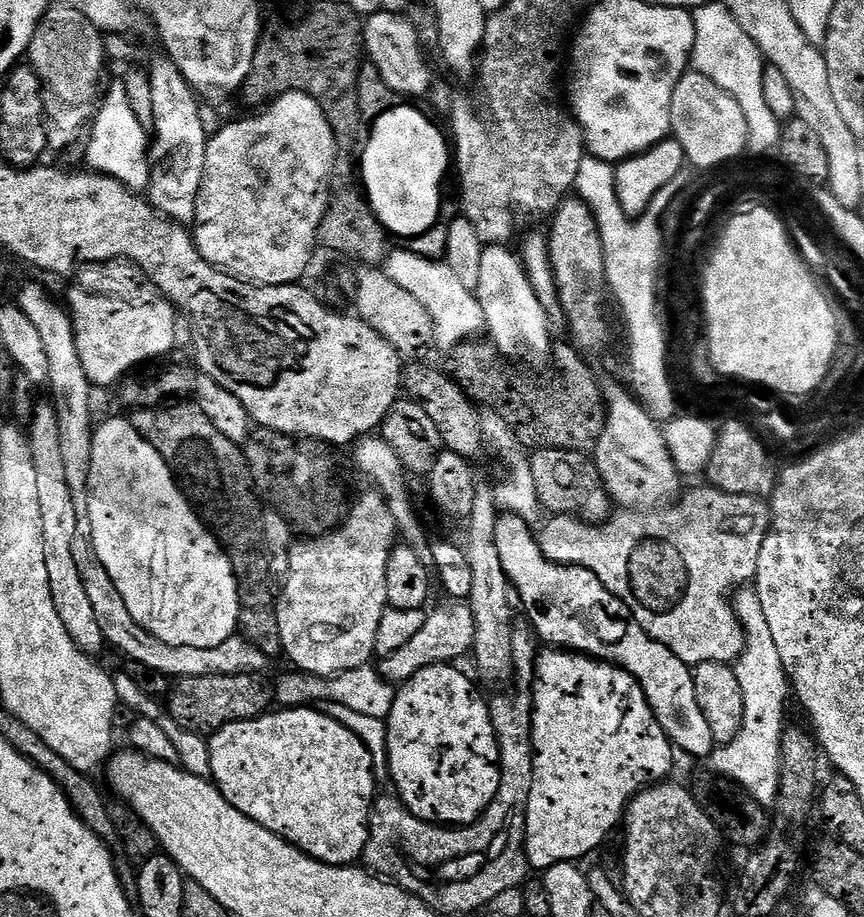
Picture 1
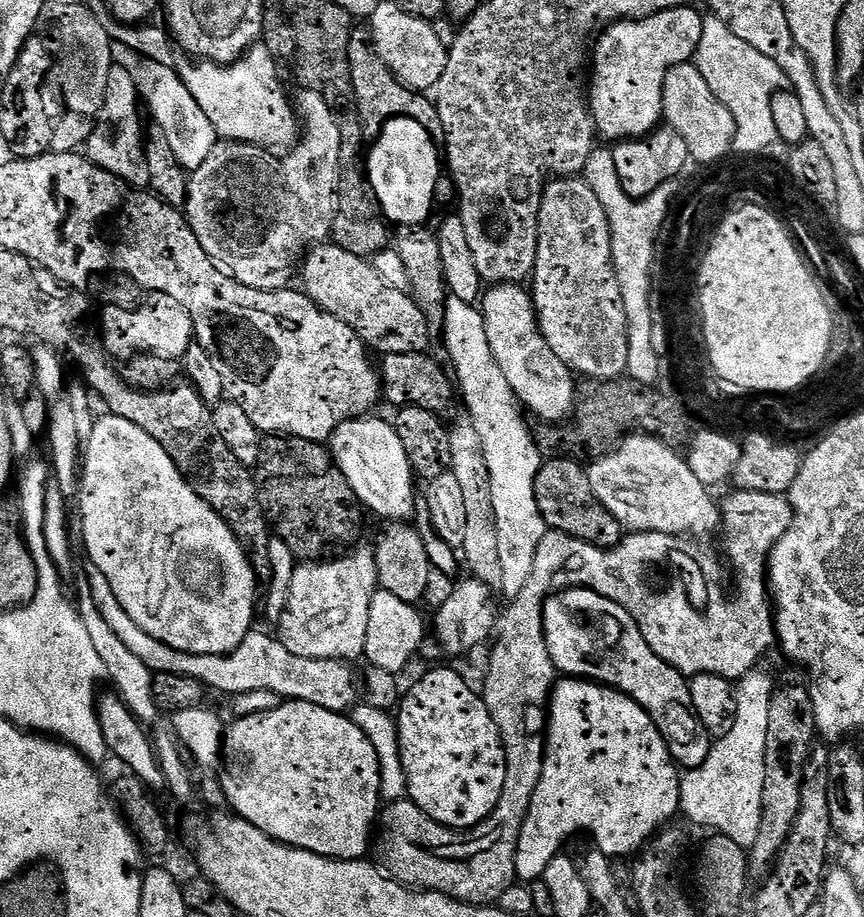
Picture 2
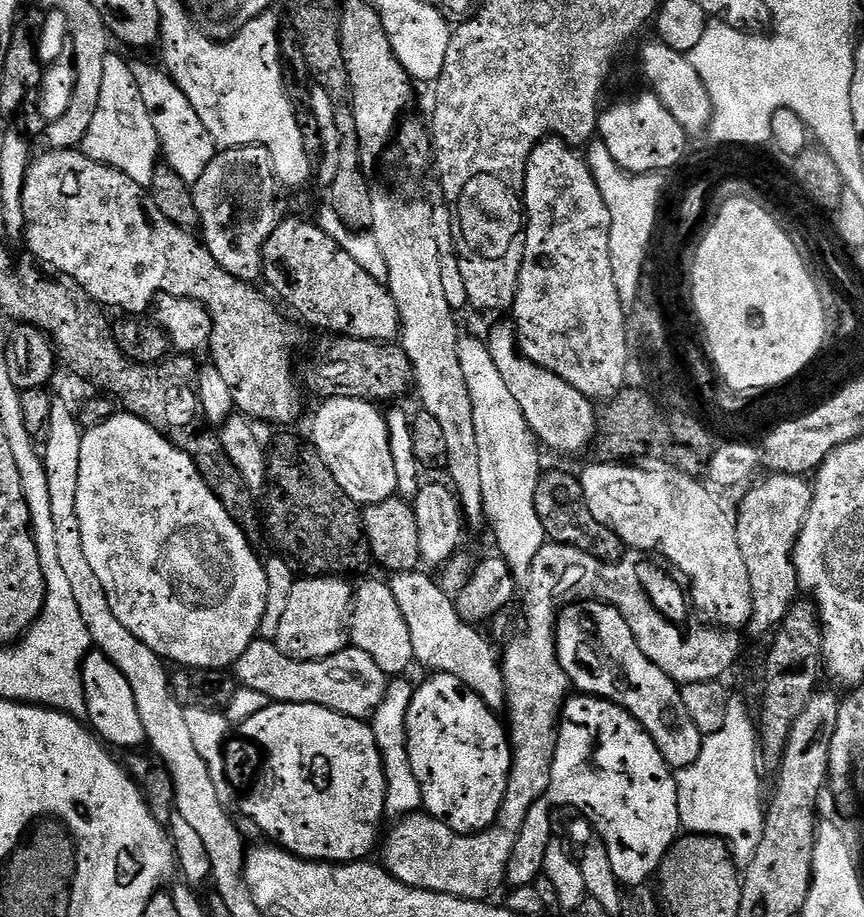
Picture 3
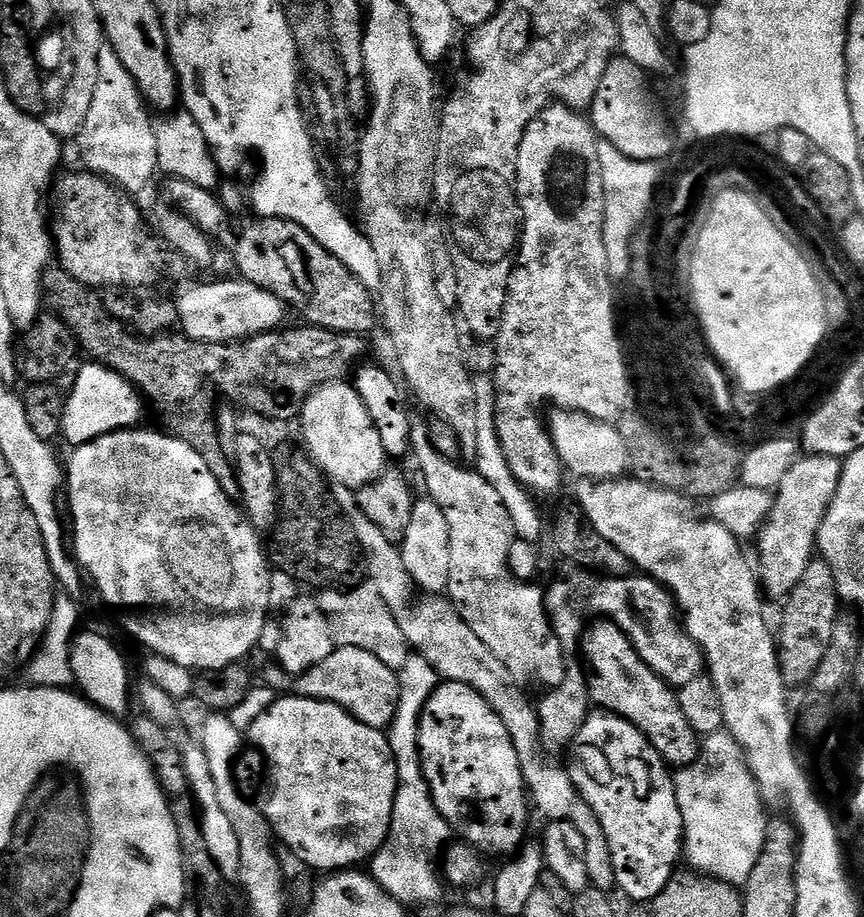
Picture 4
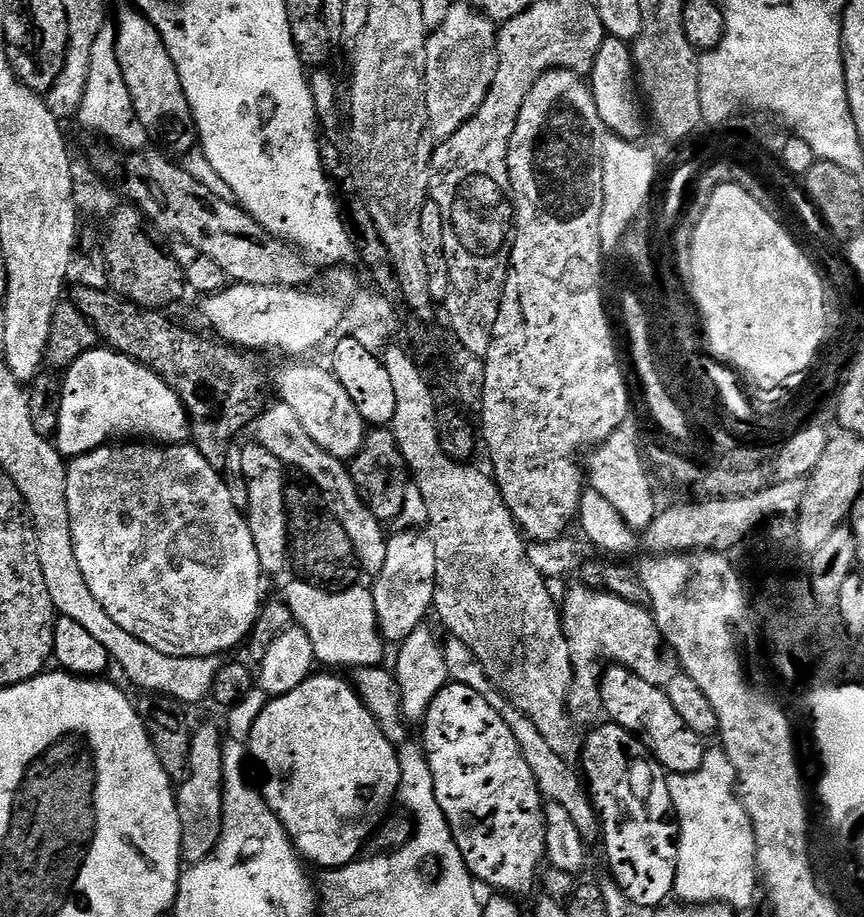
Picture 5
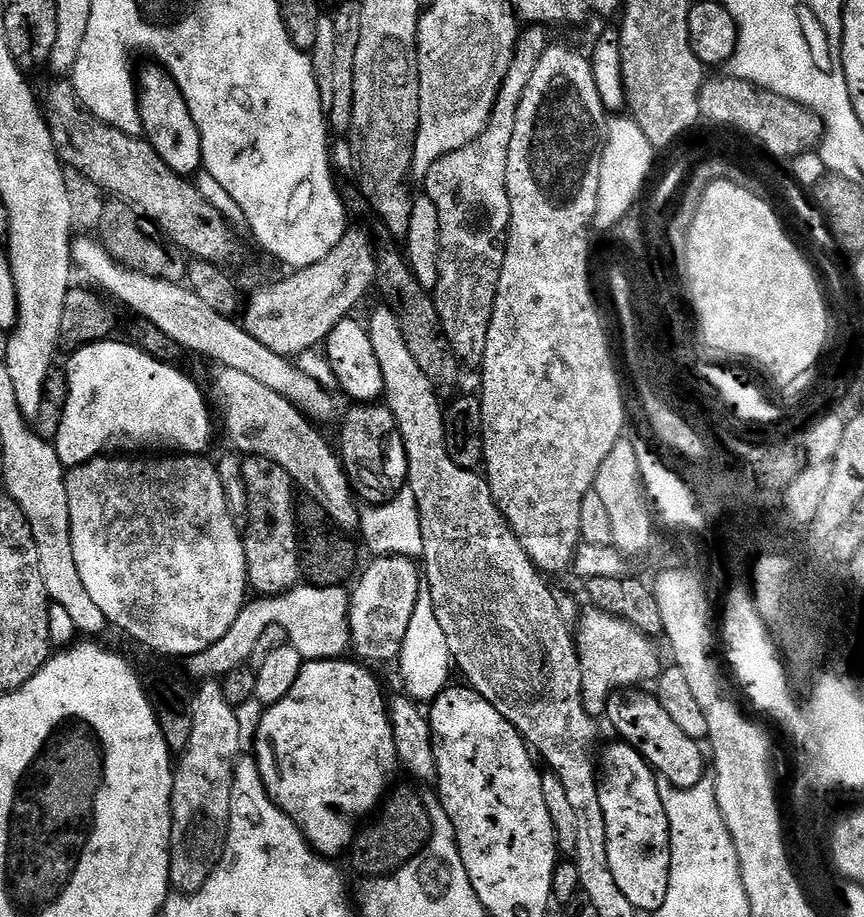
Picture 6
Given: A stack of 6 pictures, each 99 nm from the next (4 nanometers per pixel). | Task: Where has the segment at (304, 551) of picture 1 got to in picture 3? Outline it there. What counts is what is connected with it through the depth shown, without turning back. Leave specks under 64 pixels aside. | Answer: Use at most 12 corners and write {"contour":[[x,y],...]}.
{"contour":[[295,581],[274,639],[295,660],[349,647],[354,588]]}

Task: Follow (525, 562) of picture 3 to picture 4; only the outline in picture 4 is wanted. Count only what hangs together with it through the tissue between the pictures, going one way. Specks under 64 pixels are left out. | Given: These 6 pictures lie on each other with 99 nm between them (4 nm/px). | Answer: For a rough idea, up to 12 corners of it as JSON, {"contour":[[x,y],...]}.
{"contour":[[477,375],[479,472],[510,514],[517,537],[536,542],[546,524],[516,480],[497,428],[493,377]]}

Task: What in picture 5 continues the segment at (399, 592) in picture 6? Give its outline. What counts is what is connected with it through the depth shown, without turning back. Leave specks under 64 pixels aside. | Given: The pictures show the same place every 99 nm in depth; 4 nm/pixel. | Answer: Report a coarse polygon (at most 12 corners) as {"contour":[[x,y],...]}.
{"contour":[[431,535],[388,536],[376,625],[403,642],[436,599]]}

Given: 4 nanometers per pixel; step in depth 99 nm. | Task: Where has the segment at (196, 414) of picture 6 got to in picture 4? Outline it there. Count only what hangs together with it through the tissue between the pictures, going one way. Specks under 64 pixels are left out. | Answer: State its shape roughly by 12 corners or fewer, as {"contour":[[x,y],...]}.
{"contour":[[88,362],[67,393],[72,446],[137,427],[146,404],[122,374]]}

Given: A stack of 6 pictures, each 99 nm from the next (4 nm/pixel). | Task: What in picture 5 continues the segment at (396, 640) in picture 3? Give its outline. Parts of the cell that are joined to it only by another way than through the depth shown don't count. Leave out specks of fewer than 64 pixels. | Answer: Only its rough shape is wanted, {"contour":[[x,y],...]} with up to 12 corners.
{"contour":[[299,578],[282,600],[317,661],[385,663],[371,587]]}

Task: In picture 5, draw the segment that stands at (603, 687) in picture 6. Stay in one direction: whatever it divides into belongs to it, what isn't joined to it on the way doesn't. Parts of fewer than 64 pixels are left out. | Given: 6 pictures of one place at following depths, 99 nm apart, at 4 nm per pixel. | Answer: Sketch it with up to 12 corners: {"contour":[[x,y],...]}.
{"contour":[[579,582],[559,605],[568,714],[602,716],[602,663],[664,688],[676,651],[647,607]]}

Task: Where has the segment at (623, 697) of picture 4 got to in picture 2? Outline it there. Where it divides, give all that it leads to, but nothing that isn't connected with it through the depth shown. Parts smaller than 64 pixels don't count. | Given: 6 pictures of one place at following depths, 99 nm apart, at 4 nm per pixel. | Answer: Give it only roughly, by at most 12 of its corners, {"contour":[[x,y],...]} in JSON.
{"contour":[[592,588],[553,592],[557,673],[638,702],[681,769],[714,740],[689,677]]}

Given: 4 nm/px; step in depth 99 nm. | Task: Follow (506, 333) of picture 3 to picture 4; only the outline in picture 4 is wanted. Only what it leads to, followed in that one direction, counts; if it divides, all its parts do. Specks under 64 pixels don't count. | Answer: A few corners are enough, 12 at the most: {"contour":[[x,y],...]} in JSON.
{"contour":[[581,412],[547,417],[560,462],[576,478],[629,471],[619,427]]}

